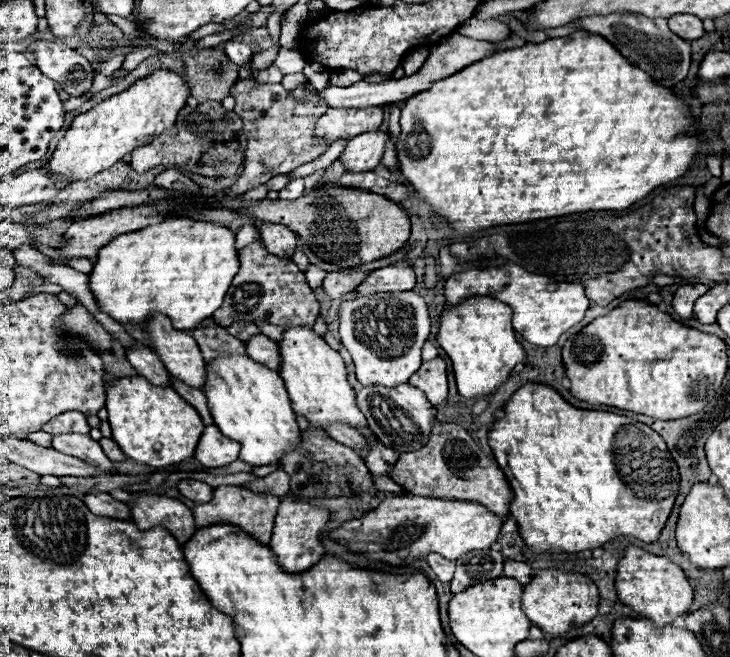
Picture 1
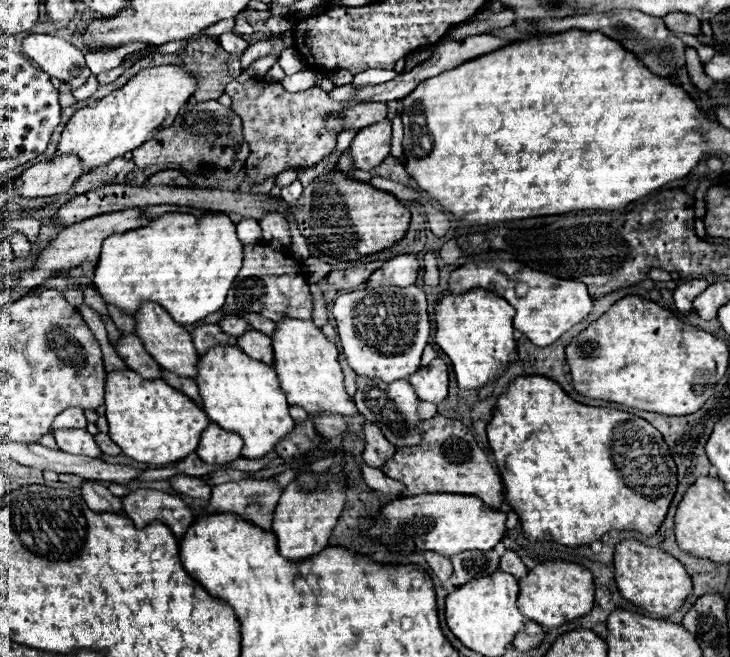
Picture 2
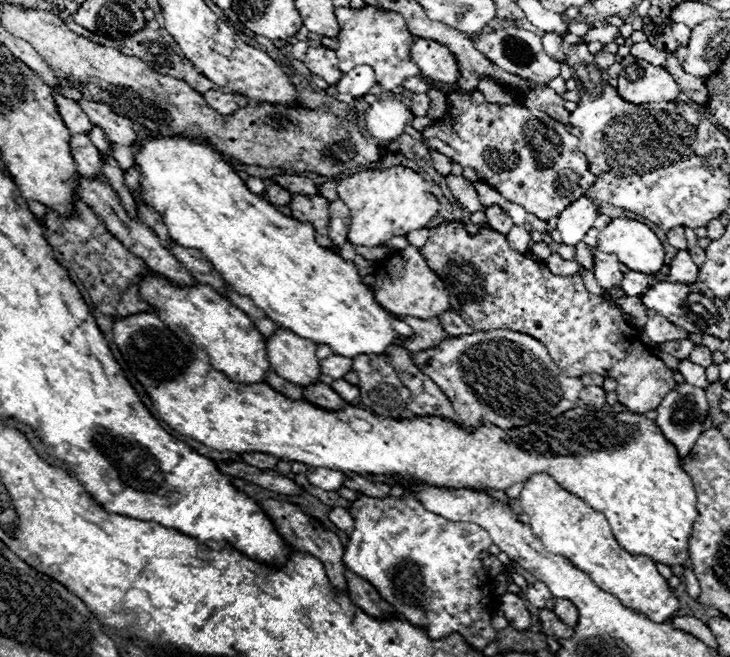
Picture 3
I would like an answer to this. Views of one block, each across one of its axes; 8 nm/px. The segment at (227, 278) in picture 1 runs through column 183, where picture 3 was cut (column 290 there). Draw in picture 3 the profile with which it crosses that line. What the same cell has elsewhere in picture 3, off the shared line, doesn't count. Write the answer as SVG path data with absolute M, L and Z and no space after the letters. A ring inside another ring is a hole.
M158 136L142 142L134 162L142 170L142 196L156 208L156 212L160 212L160 216L166 216L162 220L170 232L170 238L186 248L200 248L206 260L210 260L222 274L224 282L242 296L252 298L252 302L278 326L284 326L316 344L328 344L332 354L344 358L356 358L360 354L382 356L386 354L388 346L414 334L408 324L376 304L374 292L362 282L354 262L344 260L330 248L320 246L314 240L314 228L310 222L298 222L284 216L262 196L250 194L240 176L234 174L232 166L224 162L214 148L180 136Z

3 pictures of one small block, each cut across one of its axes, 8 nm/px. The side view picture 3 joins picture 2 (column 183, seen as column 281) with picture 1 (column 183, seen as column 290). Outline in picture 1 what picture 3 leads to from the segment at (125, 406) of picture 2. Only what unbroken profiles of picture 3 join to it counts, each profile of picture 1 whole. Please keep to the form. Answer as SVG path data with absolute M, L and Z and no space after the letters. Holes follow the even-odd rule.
M130 376L120 378L112 388L106 390L106 394L112 438L128 458L140 464L162 468L180 464L194 456L196 444L204 432L204 424L198 412L172 388L160 388L142 376Z

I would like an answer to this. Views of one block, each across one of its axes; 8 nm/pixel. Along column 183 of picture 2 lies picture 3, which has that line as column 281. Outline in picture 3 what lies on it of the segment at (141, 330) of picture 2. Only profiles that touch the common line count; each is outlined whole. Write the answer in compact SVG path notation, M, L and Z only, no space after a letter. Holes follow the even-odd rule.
M282 326L266 338L266 354L270 368L288 382L306 386L316 382L320 376L316 342L300 338Z

